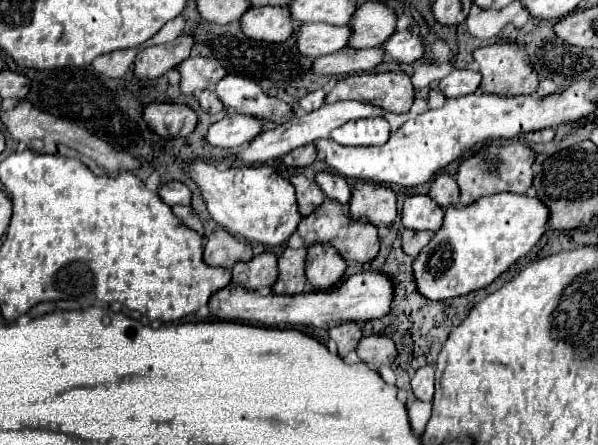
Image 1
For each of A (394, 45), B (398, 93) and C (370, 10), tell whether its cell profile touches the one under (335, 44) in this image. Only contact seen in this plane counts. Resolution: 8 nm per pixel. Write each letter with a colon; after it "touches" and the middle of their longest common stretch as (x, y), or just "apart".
A: apart
B: apart
C: touches (351, 33)

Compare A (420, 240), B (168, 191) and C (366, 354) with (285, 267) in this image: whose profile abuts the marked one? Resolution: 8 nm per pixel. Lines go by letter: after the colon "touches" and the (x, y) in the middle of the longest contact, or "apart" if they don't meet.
A: apart
B: apart
C: apart

